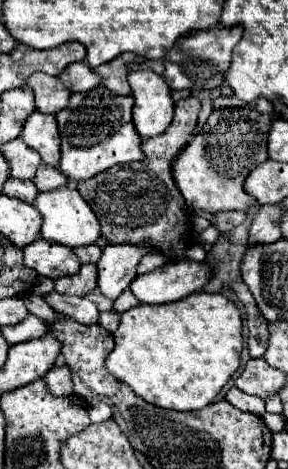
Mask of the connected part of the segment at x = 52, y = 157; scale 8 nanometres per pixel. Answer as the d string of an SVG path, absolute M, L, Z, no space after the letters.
M34 112L24 124L22 140L42 156L44 164L48 166L60 164L60 134L56 118L52 114Z

